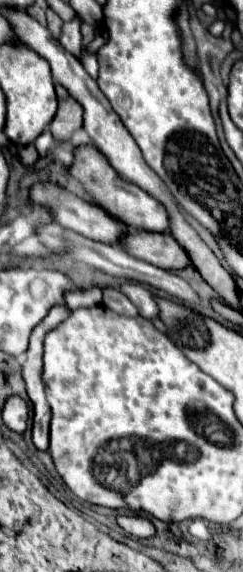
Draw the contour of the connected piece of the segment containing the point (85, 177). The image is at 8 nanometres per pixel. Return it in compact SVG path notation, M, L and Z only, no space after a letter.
M81 143L75 147L73 163L67 167L67 175L81 183L83 191L87 193L87 197L91 199L93 205L105 207L105 211L109 211L109 215L117 215L117 219L121 219L121 223L125 223L129 229L135 229L135 225L151 225L151 229L145 229L145 231L169 229L169 219L167 219L163 205L157 199L153 199L149 193L139 189L137 185L123 181L117 175L117 171L111 167L109 159L105 159L103 155L97 153L93 143Z

